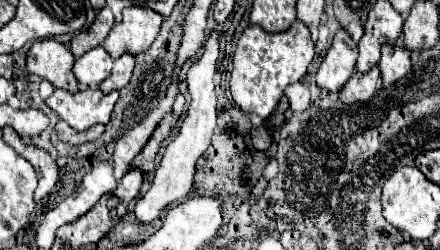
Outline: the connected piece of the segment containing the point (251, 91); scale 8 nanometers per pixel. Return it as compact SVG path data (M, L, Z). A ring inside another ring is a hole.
M295 22L289 30L279 34L269 34L261 26L247 26L233 54L231 94L235 104L243 112L257 114L267 120L275 112L283 90L307 74L307 66L311 64L313 56L315 44L303 22Z

